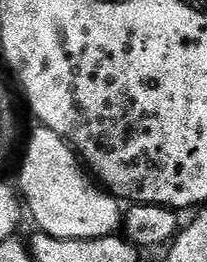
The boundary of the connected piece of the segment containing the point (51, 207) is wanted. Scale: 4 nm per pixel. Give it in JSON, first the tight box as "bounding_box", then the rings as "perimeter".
{"bounding_box":[18,126,122,238],"perimeter":[[[43,126],[37,129],[29,140],[27,137],[28,153],[24,156],[18,179],[23,203],[31,219],[32,216],[36,219],[35,227],[54,238],[102,238],[113,235],[122,224],[121,201],[90,179],[76,153],[61,136]]]}

